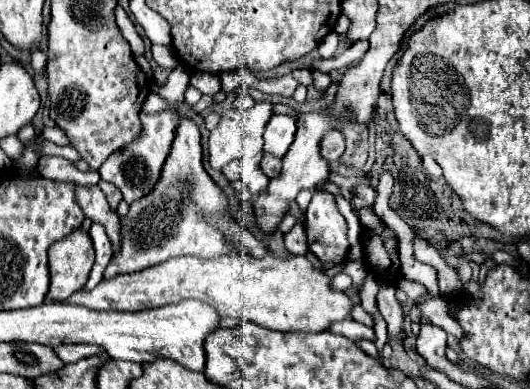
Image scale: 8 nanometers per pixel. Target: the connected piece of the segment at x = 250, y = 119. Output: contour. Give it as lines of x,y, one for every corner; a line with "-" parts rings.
256,102
250,110
238,110
232,108
222,114
218,126
210,132
208,148
210,148
210,166
214,170
222,170
228,162
242,158
242,156
256,156
262,152
262,134
264,126
268,124
272,116
272,104
270,102

